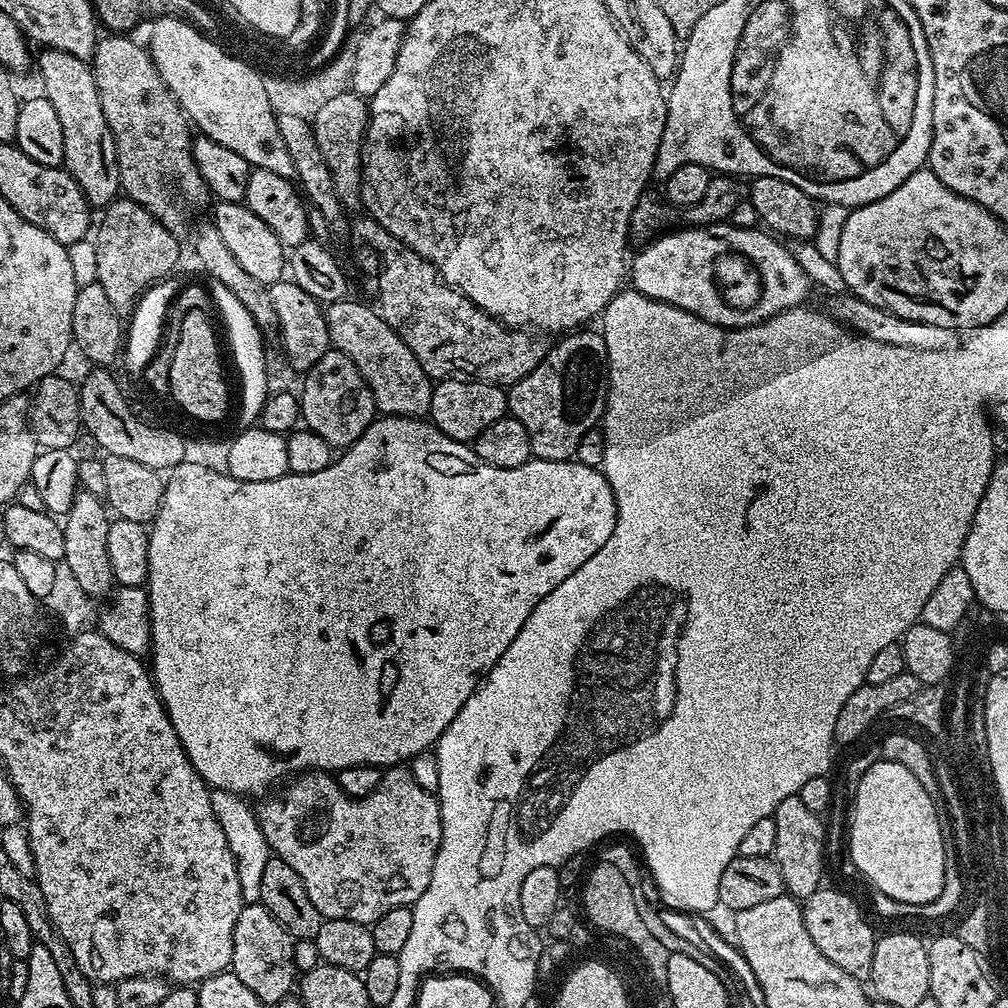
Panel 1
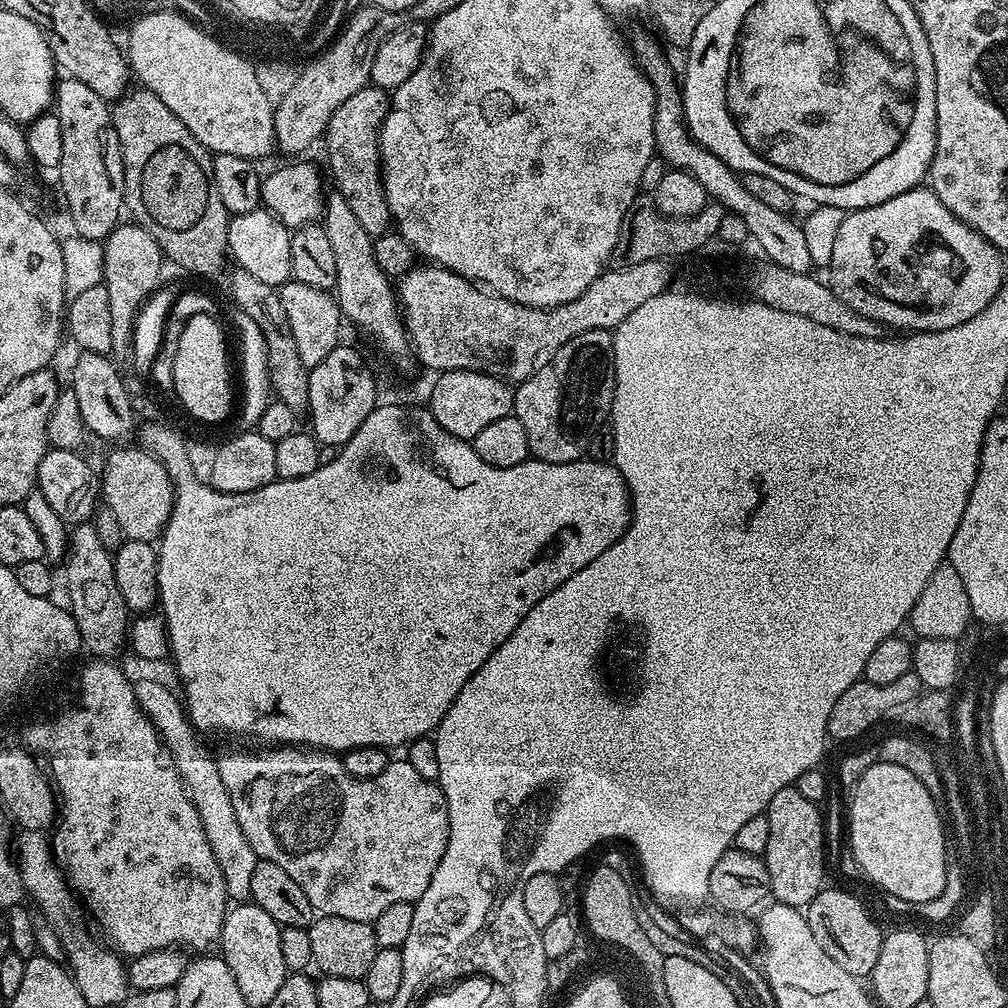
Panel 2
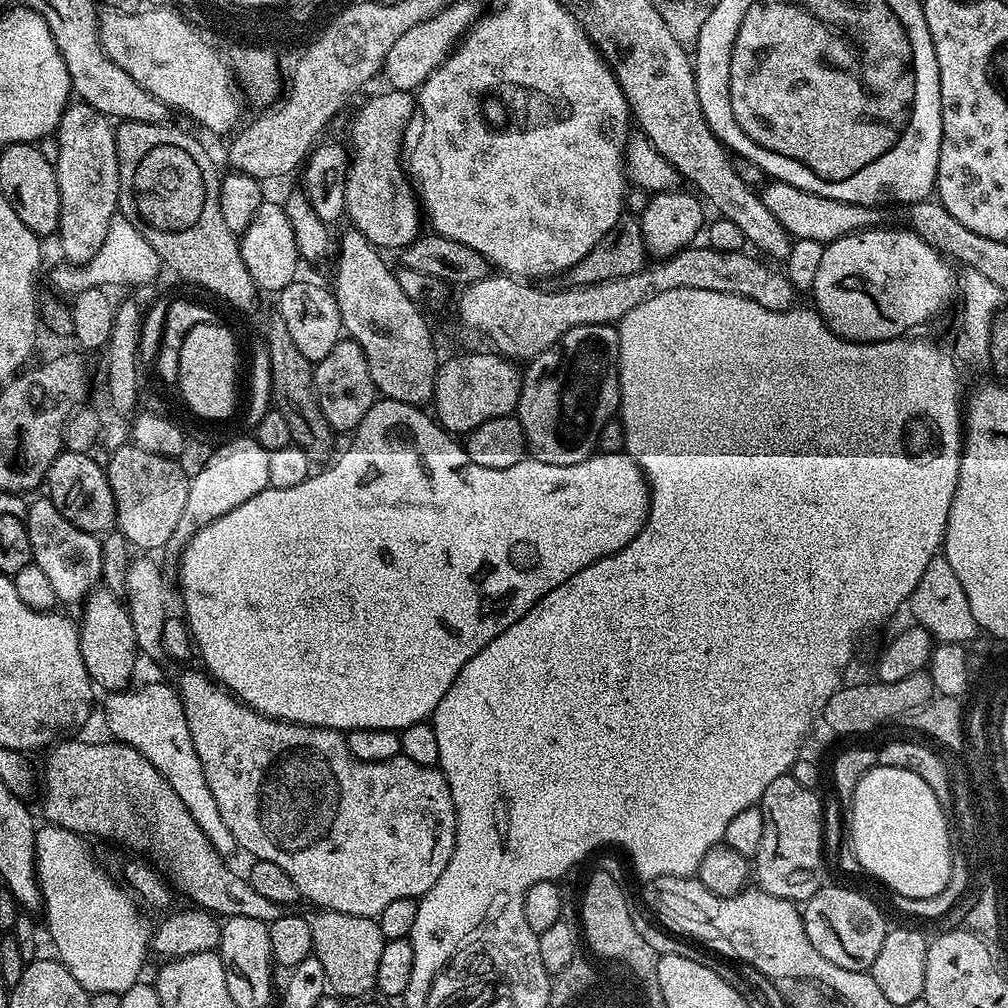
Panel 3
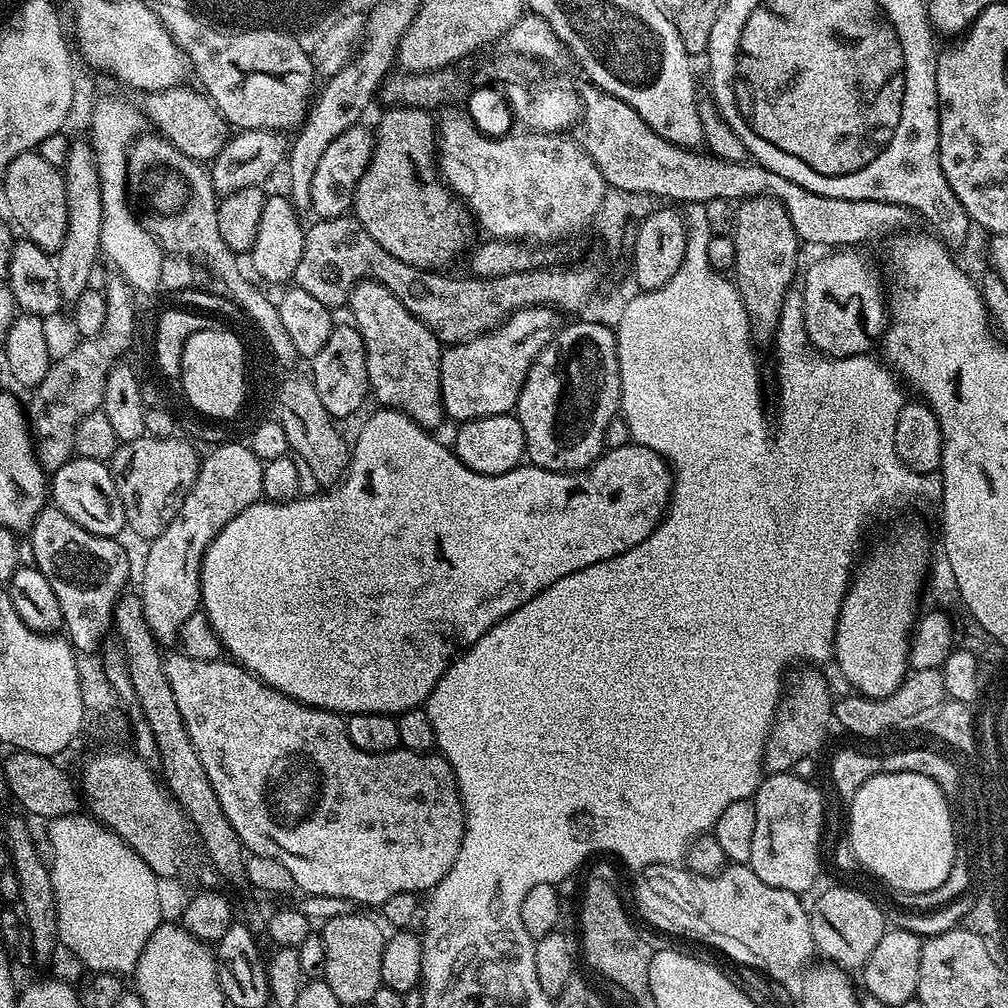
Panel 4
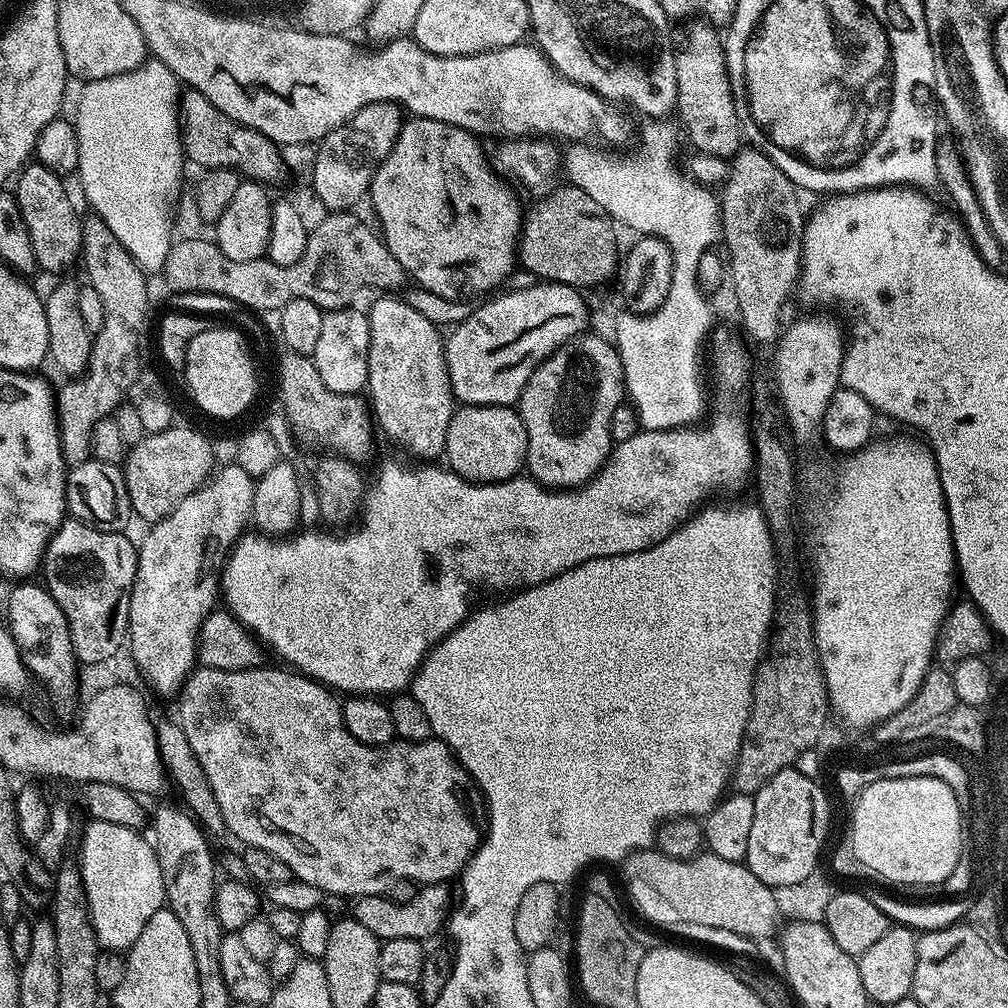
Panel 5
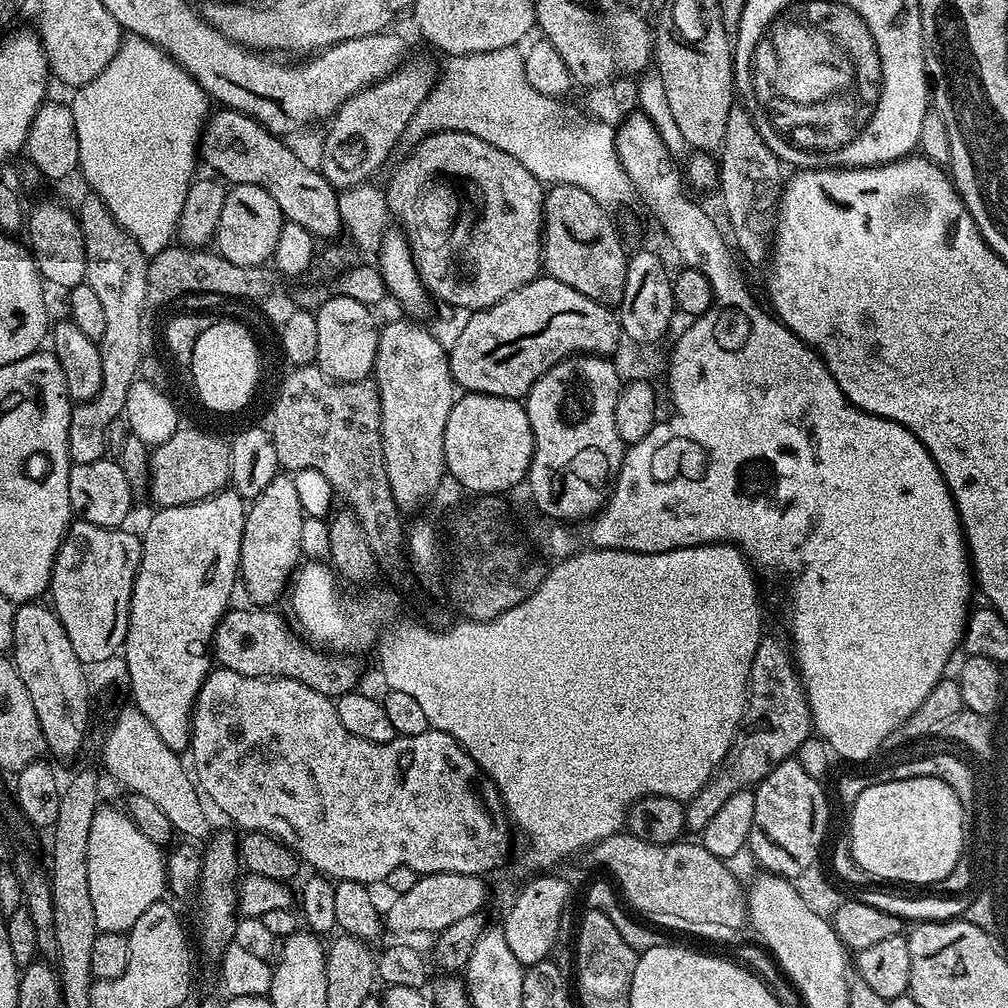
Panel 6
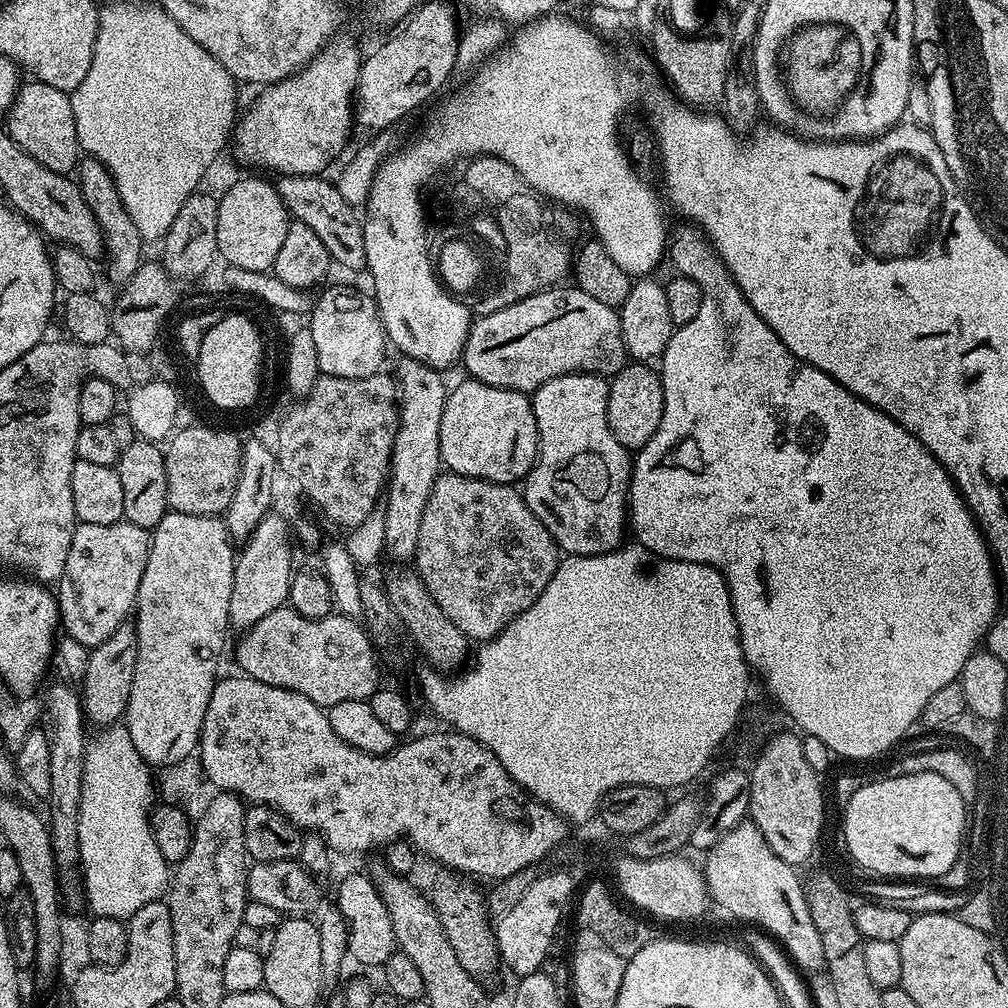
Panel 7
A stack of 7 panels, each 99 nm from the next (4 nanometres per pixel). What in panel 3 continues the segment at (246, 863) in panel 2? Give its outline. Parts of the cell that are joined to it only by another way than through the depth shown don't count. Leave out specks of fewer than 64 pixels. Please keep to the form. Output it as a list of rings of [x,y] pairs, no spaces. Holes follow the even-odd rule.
[[[150,682],[144,686],[124,689],[120,692],[105,695],[102,715],[106,722],[107,733],[119,743],[138,749],[155,769],[163,774],[171,788],[180,797],[183,805],[190,811],[191,817],[211,845],[221,856],[228,858],[238,845],[226,822],[218,811],[214,794],[206,782],[205,771],[194,750],[194,742],[190,737],[189,723],[186,722],[185,710],[182,708],[177,689],[162,682]]]

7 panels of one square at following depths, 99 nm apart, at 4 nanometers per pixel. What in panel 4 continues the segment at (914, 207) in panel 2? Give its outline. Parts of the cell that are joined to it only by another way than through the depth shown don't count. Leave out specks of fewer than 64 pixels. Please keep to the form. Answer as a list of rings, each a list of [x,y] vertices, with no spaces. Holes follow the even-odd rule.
[[[849,246],[843,250],[832,250],[821,260],[816,260],[804,276],[804,325],[808,341],[818,352],[830,356],[859,356],[873,351],[872,340],[879,341],[888,327],[890,313],[886,303],[885,289],[880,289],[880,276],[871,268],[872,260],[863,256],[863,251]]]

